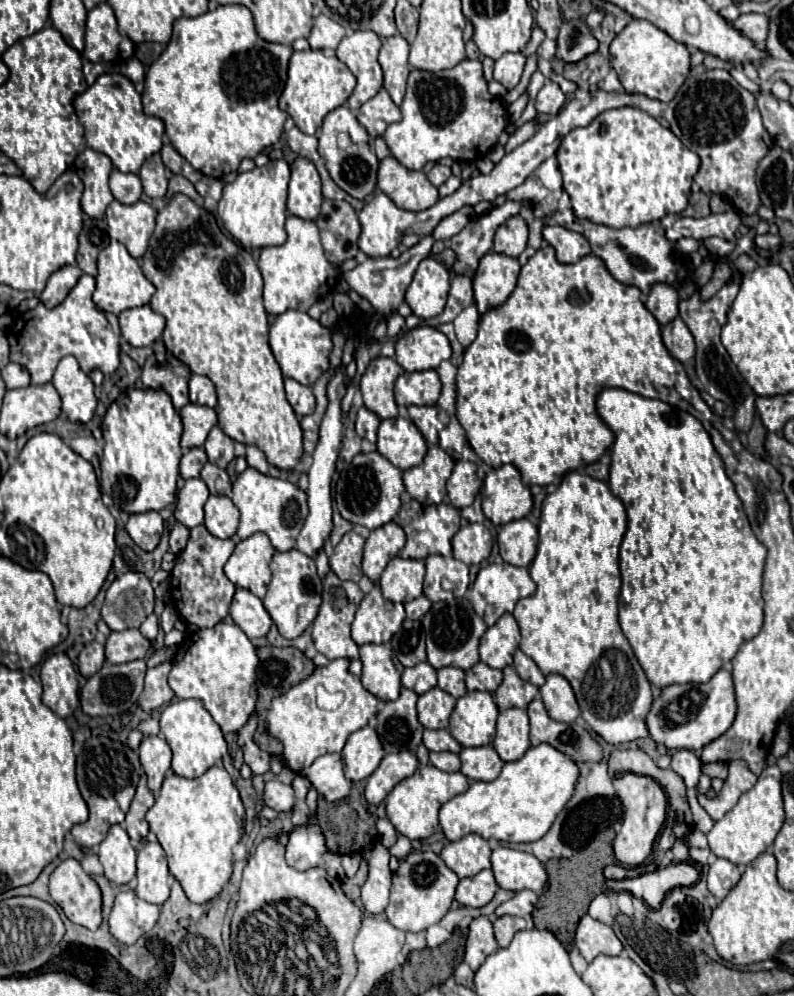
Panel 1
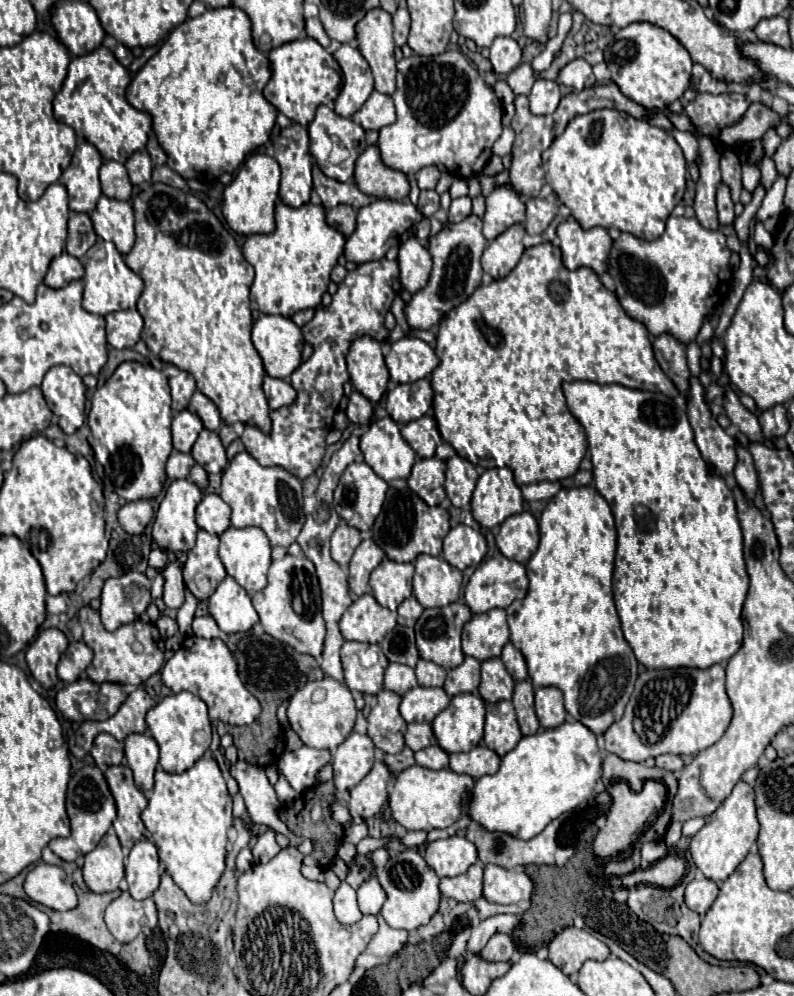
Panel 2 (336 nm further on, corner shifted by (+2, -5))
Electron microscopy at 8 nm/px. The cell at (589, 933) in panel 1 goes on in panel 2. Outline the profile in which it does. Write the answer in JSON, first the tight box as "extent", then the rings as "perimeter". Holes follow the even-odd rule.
{"extent":[548,926,610,976],"perimeter":[[[574,926],[564,928],[548,944],[548,960],[566,976],[576,974],[586,960],[606,960],[608,954],[610,950],[604,942]]]}

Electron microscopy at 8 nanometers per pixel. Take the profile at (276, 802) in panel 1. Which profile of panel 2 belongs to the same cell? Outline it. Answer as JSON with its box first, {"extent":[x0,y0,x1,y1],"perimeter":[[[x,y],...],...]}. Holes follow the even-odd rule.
{"extent":[230,760,297,848],"perimeter":[[[238,760],[230,766],[230,774],[238,782],[238,788],[240,788],[244,802],[246,802],[250,818],[256,824],[264,824],[264,826],[270,826],[270,828],[282,832],[289,839],[289,846],[297,848],[296,836],[278,818],[280,802],[276,798],[274,786],[266,778],[264,768],[248,764],[244,760]]]}

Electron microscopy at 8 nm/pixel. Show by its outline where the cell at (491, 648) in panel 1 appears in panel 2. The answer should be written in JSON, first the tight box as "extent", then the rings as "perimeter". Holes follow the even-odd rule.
{"extent":[462,608,510,662],"perimeter":[[[494,608],[472,618],[462,628],[462,652],[480,662],[500,656],[504,644],[510,640],[506,610]]]}

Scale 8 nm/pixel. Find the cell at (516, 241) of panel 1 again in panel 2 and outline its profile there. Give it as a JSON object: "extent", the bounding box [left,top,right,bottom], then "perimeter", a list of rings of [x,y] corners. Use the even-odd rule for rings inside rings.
{"extent":[484,186,526,240],"perimeter":[[[500,186],[486,198],[486,214],[484,214],[484,236],[486,240],[494,240],[512,224],[520,224],[526,216],[524,202],[514,192],[512,186]]]}

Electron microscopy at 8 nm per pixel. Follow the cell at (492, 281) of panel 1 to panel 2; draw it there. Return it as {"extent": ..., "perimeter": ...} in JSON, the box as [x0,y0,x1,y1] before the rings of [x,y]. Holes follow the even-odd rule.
{"extent":[482,224,524,280],"perimeter":[[[514,224],[506,232],[502,232],[496,240],[492,240],[482,254],[484,272],[490,274],[494,280],[504,278],[518,264],[524,252],[522,236],[524,236],[524,226]]]}

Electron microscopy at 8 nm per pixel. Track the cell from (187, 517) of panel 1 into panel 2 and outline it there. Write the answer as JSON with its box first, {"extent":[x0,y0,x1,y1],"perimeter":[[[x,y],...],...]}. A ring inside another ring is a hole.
{"extent":[152,478,202,552],"perimeter":[[[188,478],[172,480],[172,484],[168,486],[168,490],[158,506],[158,512],[156,512],[156,518],[152,524],[152,538],[160,546],[160,550],[164,550],[164,552],[188,552],[190,548],[194,548],[196,532],[198,532],[198,524],[194,520],[194,510],[196,510],[200,500],[202,500],[200,488],[196,488],[196,484],[192,484]]]}

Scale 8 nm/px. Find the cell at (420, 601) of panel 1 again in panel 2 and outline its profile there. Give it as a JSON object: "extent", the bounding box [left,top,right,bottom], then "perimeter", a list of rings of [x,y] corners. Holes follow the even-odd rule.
{"extent":[398,596,424,626],"perimeter":[[[414,596],[406,598],[406,600],[398,606],[398,624],[402,624],[402,626],[414,626],[416,620],[420,618],[422,610],[424,610],[424,608],[418,604],[418,600],[416,600]]]}

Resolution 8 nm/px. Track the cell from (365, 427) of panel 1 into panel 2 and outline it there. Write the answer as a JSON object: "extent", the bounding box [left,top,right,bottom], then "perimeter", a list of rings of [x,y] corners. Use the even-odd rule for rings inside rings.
{"extent":[346,392,372,424],"perimeter":[[[352,392],[348,398],[348,408],[346,408],[346,416],[350,418],[350,422],[354,424],[368,424],[370,416],[372,416],[372,402],[368,398],[364,398],[360,392]]]}

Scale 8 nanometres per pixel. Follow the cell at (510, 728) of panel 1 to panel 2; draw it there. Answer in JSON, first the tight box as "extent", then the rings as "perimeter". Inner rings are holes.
{"extent":[484,700,522,756],"perimeter":[[[510,700],[500,704],[486,704],[486,724],[484,724],[484,744],[498,756],[504,756],[520,742],[522,732],[516,722],[514,706]]]}

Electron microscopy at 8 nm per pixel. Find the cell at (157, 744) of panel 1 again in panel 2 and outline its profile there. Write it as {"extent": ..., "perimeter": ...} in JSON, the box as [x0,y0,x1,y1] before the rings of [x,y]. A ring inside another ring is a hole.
{"extent":[124,734,158,794],"perimeter":[[[130,734],[124,740],[126,764],[134,772],[136,786],[146,794],[154,786],[154,772],[158,766],[158,744],[150,734]]]}

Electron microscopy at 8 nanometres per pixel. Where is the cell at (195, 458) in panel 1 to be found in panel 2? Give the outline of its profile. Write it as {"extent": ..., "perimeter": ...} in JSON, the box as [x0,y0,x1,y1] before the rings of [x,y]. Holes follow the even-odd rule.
{"extent":[166,452,194,480],"perimeter":[[[172,452],[170,458],[168,458],[168,464],[166,464],[166,474],[170,480],[176,480],[176,478],[186,478],[190,468],[194,464],[194,458],[192,454],[184,454],[184,452]]]}

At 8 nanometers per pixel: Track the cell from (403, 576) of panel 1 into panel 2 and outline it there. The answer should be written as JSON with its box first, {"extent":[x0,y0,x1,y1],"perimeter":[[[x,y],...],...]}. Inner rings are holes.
{"extent":[370,558,414,612],"perimeter":[[[384,558],[370,574],[372,596],[376,596],[378,604],[394,612],[402,600],[412,596],[412,576],[414,564],[400,564]]]}

